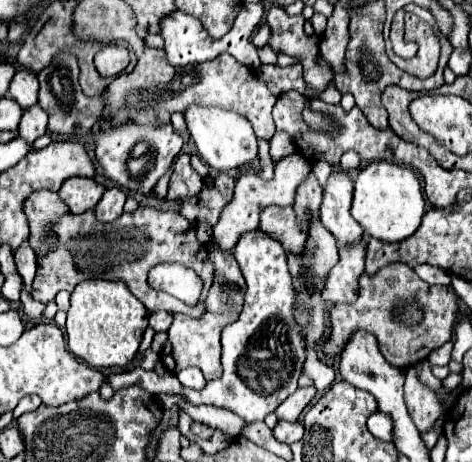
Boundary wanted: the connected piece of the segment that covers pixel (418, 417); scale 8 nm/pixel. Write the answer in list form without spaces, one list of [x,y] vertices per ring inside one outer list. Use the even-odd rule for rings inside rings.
[[[414,366],[405,372],[404,396],[410,416],[420,432],[426,432],[438,416],[442,416],[442,406],[434,390],[418,380],[418,370]]]

